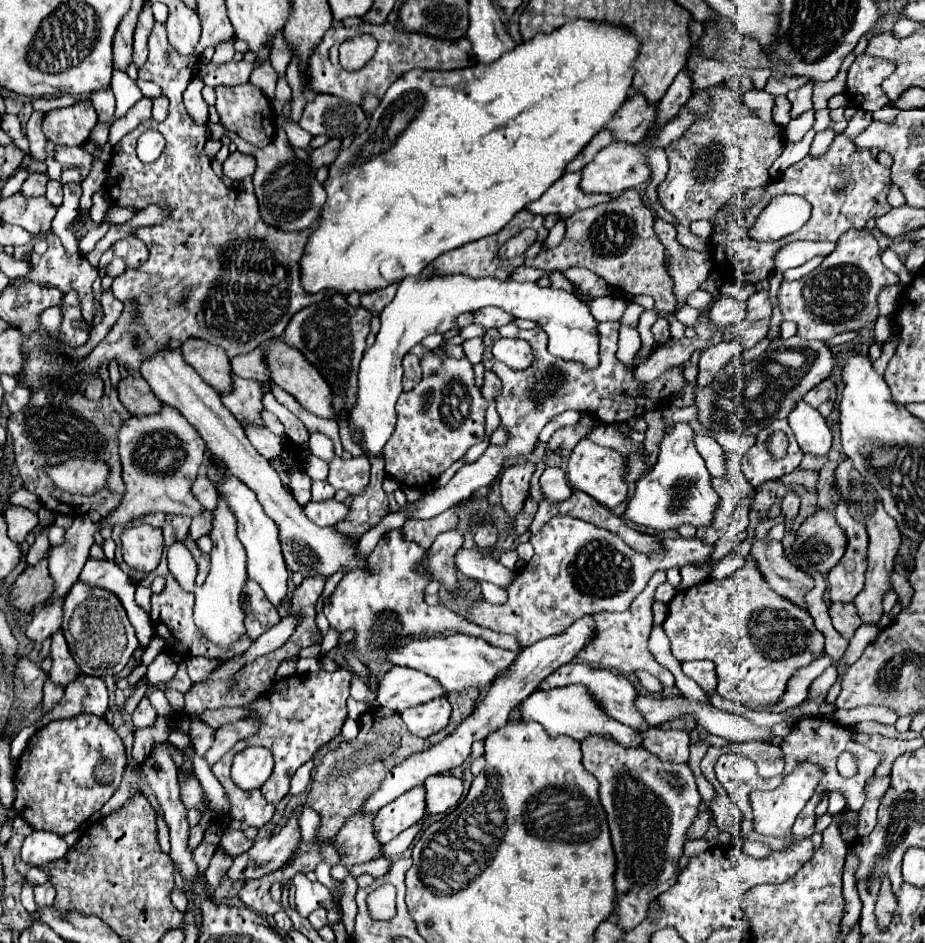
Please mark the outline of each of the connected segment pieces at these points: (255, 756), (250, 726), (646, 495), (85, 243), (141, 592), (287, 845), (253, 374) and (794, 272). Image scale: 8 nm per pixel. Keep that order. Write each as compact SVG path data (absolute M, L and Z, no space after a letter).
M247 747L234 756L232 780L242 790L262 788L274 768L272 752L264 747Z
M238 720L232 724L224 724L214 732L214 744L210 746L210 750L206 752L206 762L212 766L216 764L238 740L242 740L244 736L250 736L252 732L256 732L260 724L256 724L256 720Z
M686 422L674 424L674 430L664 436L660 442L658 464L654 464L650 474L638 480L636 492L624 510L626 520L658 532L678 530L682 524L692 524L694 528L712 524L720 498L710 486L710 474L692 444L692 438L694 430Z
M100 224L100 226L92 226L82 238L80 238L80 242L78 242L78 248L80 248L80 252L82 254L88 254L94 246L96 246L96 242L108 232L108 228L110 228L110 224Z
M140 584L136 586L135 601L148 615L150 615L151 610L150 598L152 593L153 592L150 588L144 587Z
M300 808L294 810L292 818L286 822L286 826L280 830L280 834L272 836L272 840L262 842L256 840L254 846L236 856L232 860L232 866L228 868L226 876L232 882L244 882L244 880L252 880L252 878L260 878L264 874L270 874L278 868L282 868L288 858L292 858L292 854L296 852L296 848L302 846L302 836L300 836L300 828L298 828L298 816L300 816Z
M256 348L250 354L240 354L232 358L232 370L236 372L236 376L242 376L242 378L256 378L264 382L268 382L270 378L270 372L264 364L264 352L260 348Z
M806 262L806 264L798 266L798 268L786 270L786 272L784 272L784 280L800 280L800 278L804 278L808 272L812 272L812 270L814 270L814 264L812 264L812 262Z

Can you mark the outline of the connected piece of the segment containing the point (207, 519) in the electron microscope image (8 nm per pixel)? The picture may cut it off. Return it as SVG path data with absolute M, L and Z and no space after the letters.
M204 512L204 514L196 516L196 518L192 518L190 534L192 534L192 538L194 538L194 540L198 540L200 536L208 534L208 532L210 532L210 528L212 528L212 514L210 514L210 512Z

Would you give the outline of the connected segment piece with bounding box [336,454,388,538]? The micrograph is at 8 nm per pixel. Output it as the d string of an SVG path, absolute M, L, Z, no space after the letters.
M368 456L368 460L372 464L370 482L362 494L354 496L348 516L336 526L338 532L344 532L352 538L360 538L388 514L388 498L382 490L382 480L386 476L384 456Z

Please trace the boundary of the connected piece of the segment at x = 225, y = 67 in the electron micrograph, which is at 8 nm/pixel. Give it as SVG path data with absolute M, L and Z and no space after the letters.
M230 60L226 64L212 64L212 62L208 62L206 64L204 84L212 86L212 88L216 88L220 84L224 84L224 86L246 84L254 68L258 68L256 60L254 62L246 62L246 60L234 62L234 60Z

